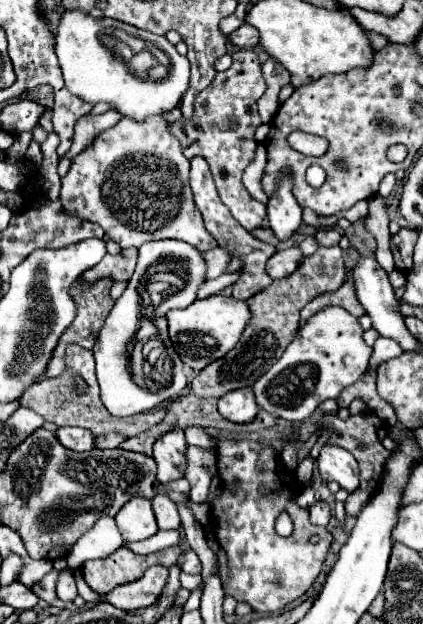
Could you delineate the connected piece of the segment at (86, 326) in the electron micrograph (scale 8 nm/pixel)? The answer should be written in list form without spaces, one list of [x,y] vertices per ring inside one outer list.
[[[104,277],[104,279],[100,279],[98,283],[94,283],[90,287],[88,285],[80,285],[80,283],[74,283],[70,287],[70,297],[76,303],[76,317],[74,317],[72,325],[58,339],[56,351],[52,353],[52,359],[46,365],[44,377],[56,377],[56,375],[60,375],[64,371],[64,349],[66,349],[66,345],[76,343],[76,345],[80,345],[84,349],[92,349],[94,347],[94,341],[96,341],[96,337],[98,337],[98,333],[100,333],[100,329],[102,329],[102,325],[104,325],[104,321],[106,321],[112,305],[114,305],[114,301],[110,299],[110,287],[112,287],[112,283],[114,283],[112,277]]]

